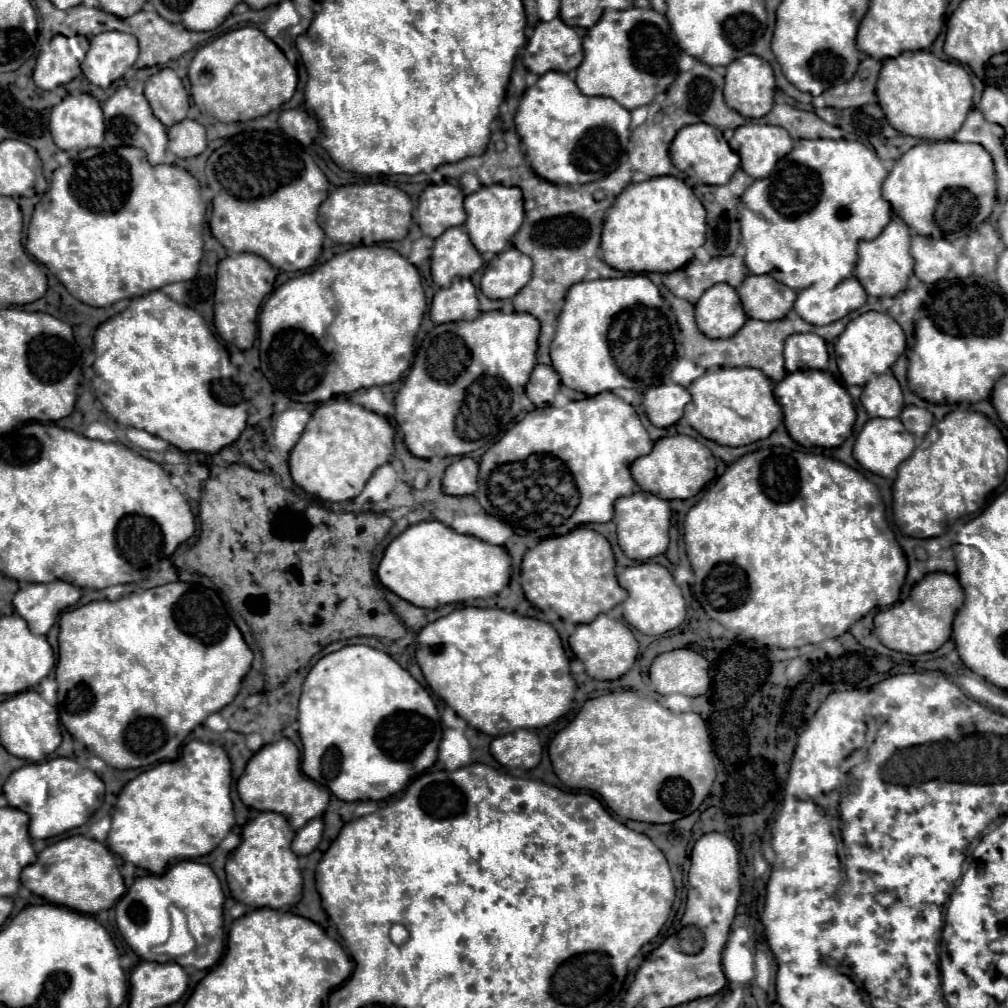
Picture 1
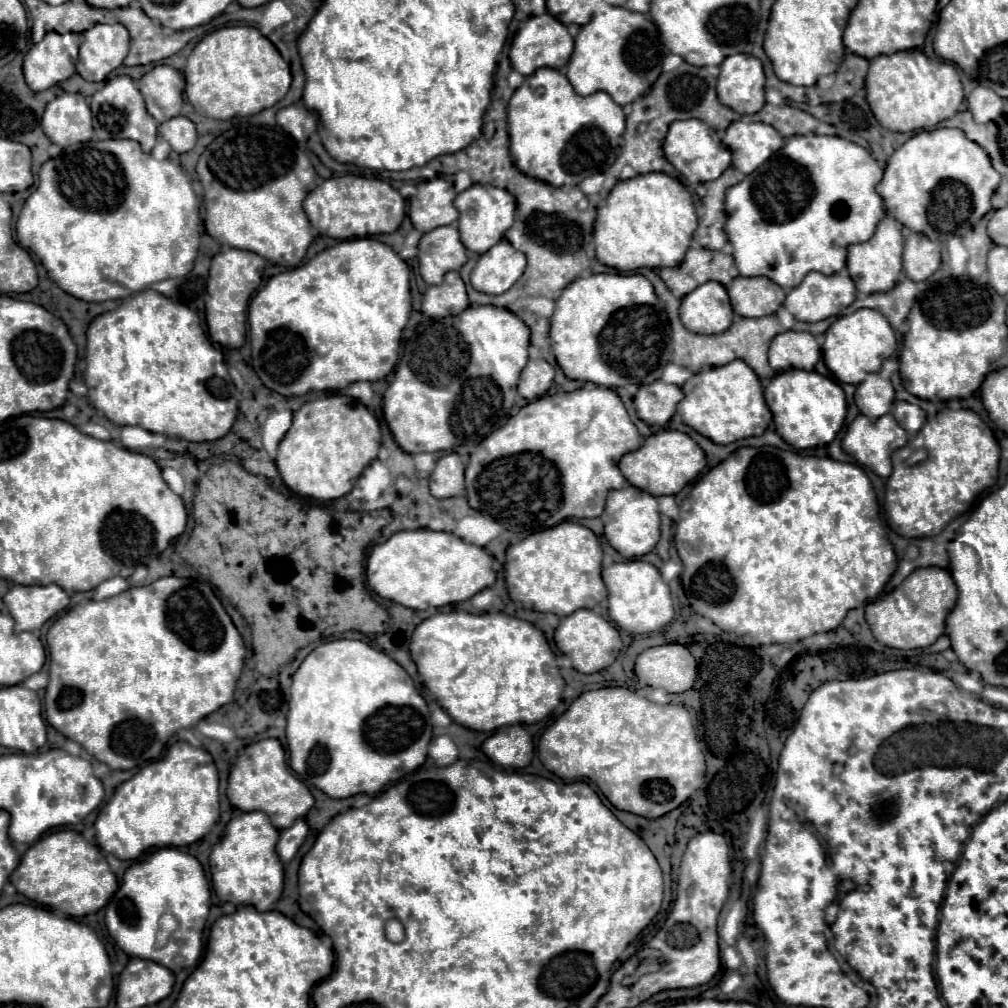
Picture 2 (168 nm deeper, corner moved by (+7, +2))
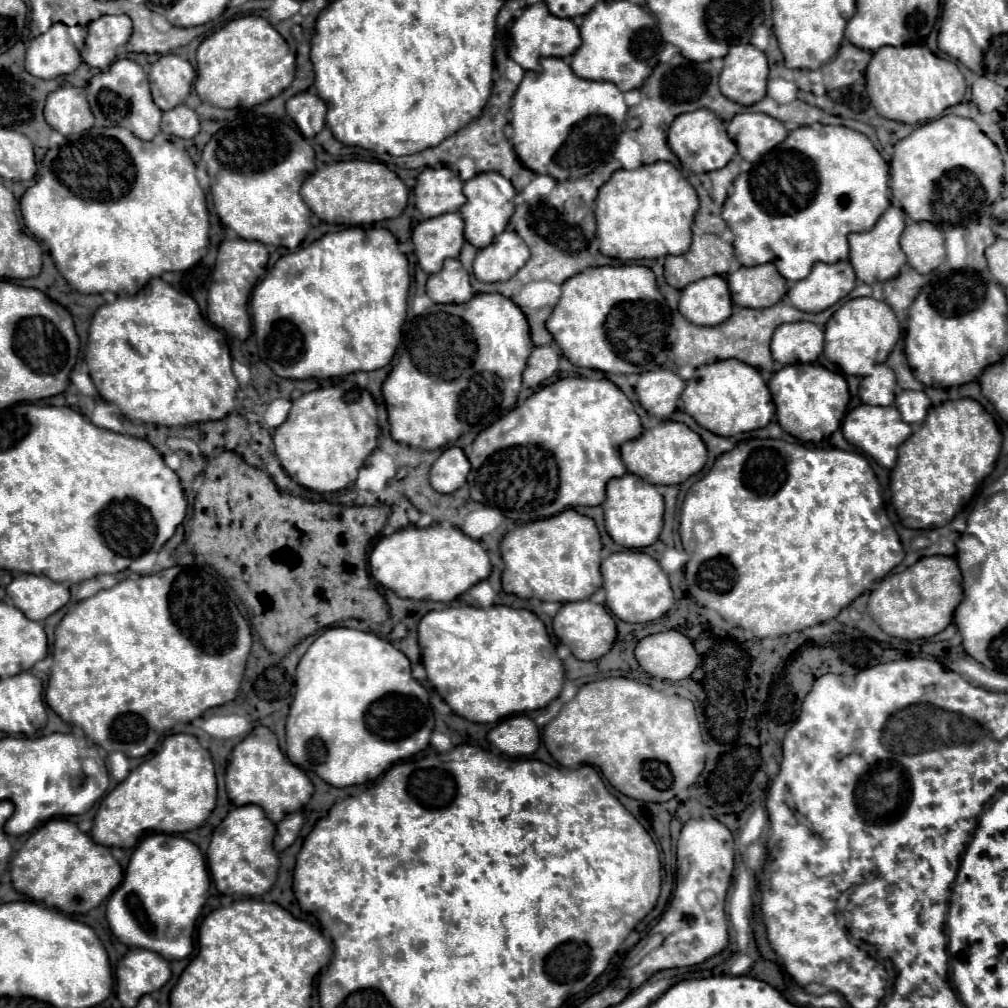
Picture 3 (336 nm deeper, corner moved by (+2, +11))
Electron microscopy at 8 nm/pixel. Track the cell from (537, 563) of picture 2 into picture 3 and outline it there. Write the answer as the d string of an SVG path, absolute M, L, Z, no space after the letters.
M574 509L562 511L550 519L538 519L506 533L500 543L506 569L502 571L502 587L506 593L522 597L536 597L540 601L582 601L590 599L602 587L600 551L602 541L594 519L576 513Z

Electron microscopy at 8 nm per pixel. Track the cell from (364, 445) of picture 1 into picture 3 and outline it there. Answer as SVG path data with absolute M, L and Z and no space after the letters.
M320 380L318 389L292 401L286 423L274 431L274 447L284 471L298 485L318 493L350 487L356 481L358 469L376 449L380 431L376 423L376 403L366 389L342 389L340 385L322 387L328 381L332 380Z

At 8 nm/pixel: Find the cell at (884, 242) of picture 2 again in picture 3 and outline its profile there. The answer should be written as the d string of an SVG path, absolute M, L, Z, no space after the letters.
M892 205L874 225L872 231L866 233L850 233L848 243L850 243L850 263L856 271L856 277L862 283L878 283L878 281L888 281L898 275L900 267L906 263L906 255L900 249L900 235L904 233L906 227L906 215L900 207Z

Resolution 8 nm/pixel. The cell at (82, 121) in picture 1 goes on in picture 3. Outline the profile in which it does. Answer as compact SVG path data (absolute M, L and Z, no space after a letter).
M64 85L48 95L44 117L46 123L62 135L82 133L94 125L86 93L74 85Z

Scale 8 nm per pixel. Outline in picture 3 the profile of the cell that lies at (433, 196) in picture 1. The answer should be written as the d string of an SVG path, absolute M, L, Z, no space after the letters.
M426 167L418 175L418 183L414 187L414 203L424 219L456 213L466 203L462 193L462 179L450 167Z

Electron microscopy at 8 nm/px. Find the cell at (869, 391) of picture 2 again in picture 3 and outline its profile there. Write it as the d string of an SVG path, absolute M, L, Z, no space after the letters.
M878 365L872 375L864 377L860 383L860 399L870 405L892 405L896 391L896 377L888 365Z

